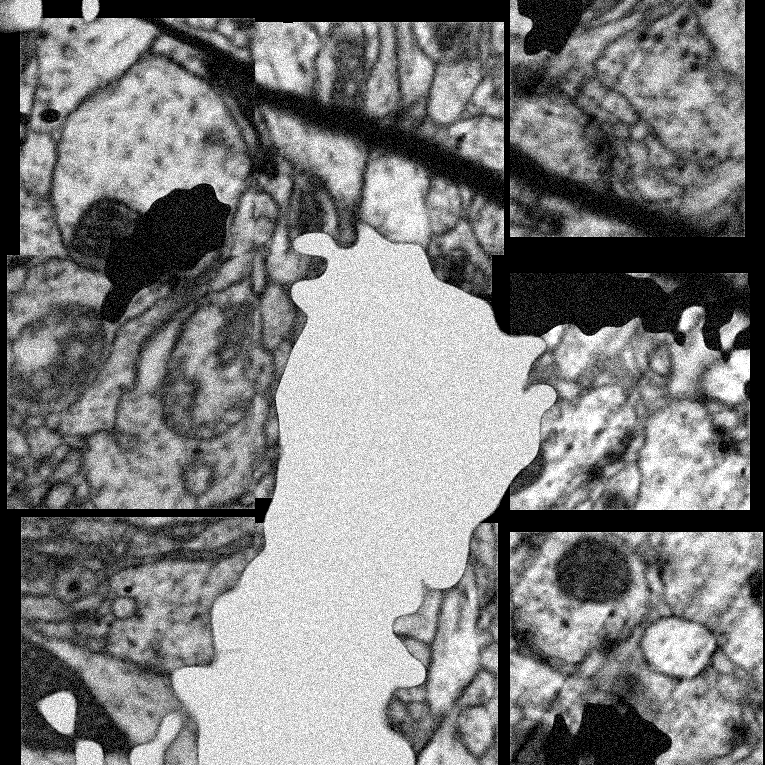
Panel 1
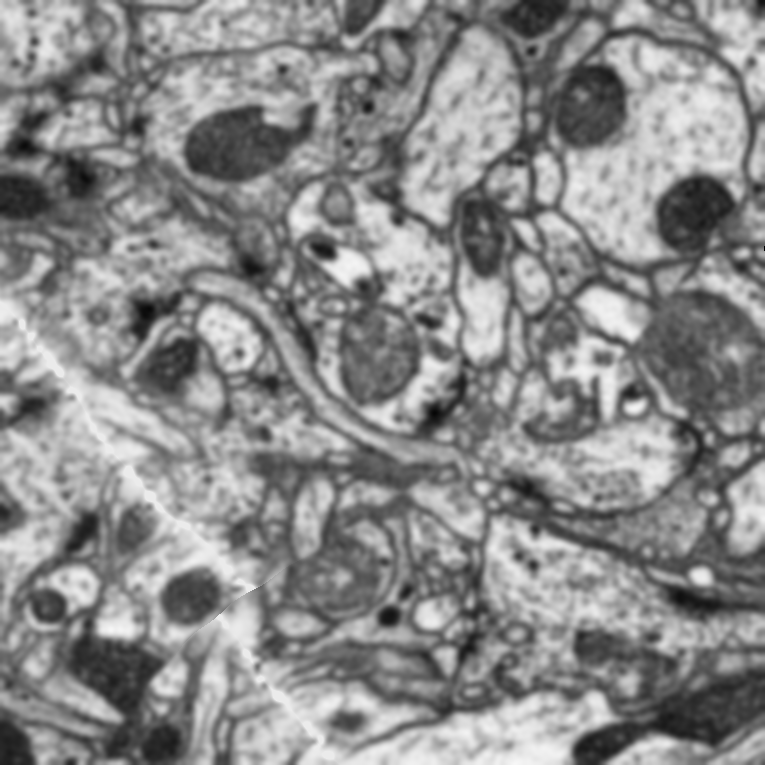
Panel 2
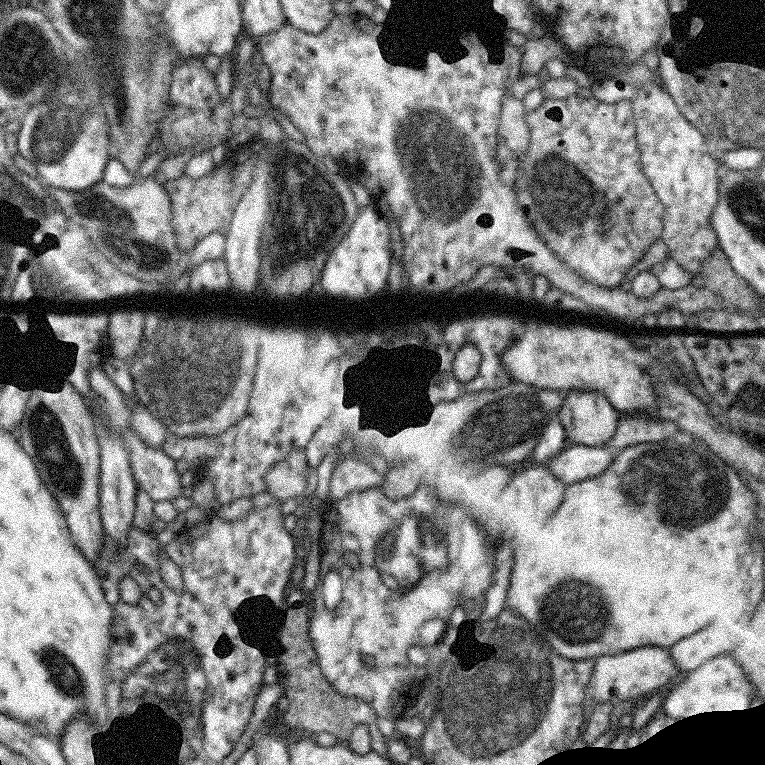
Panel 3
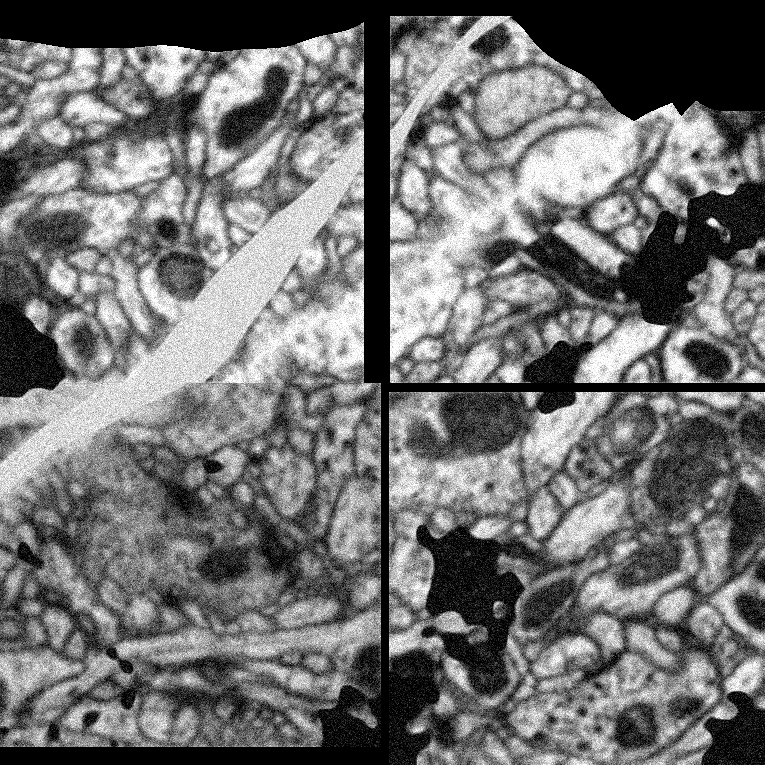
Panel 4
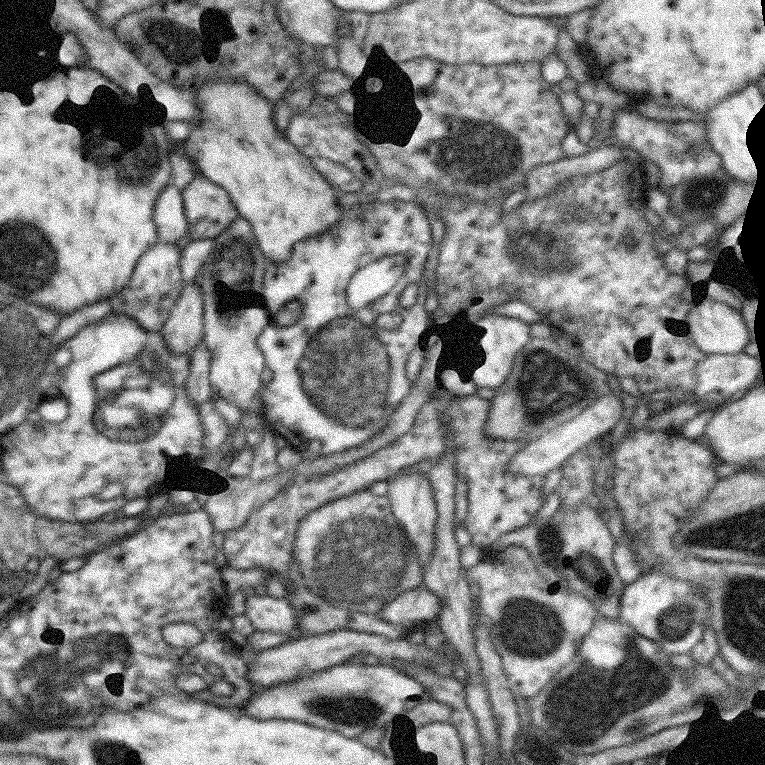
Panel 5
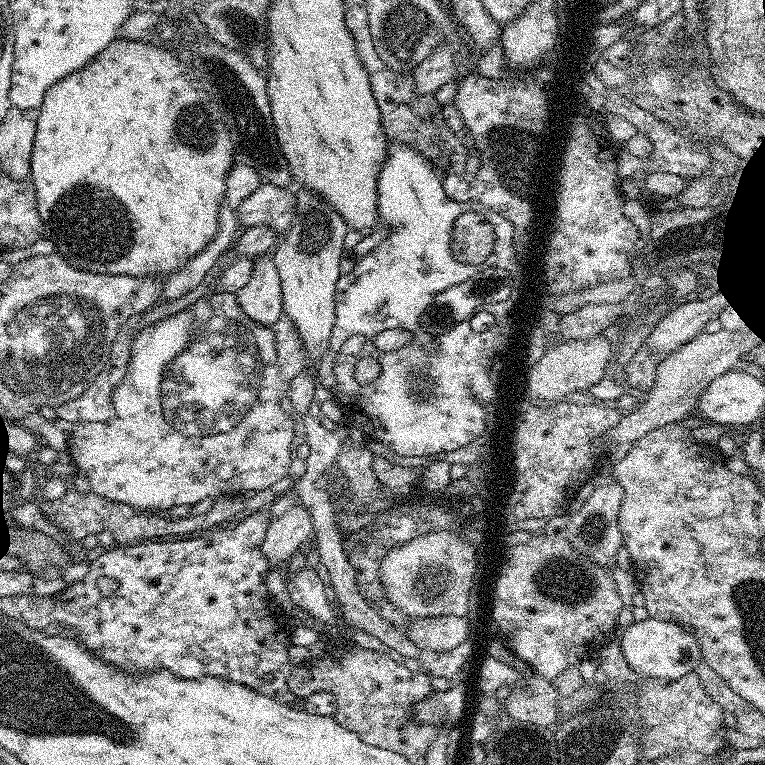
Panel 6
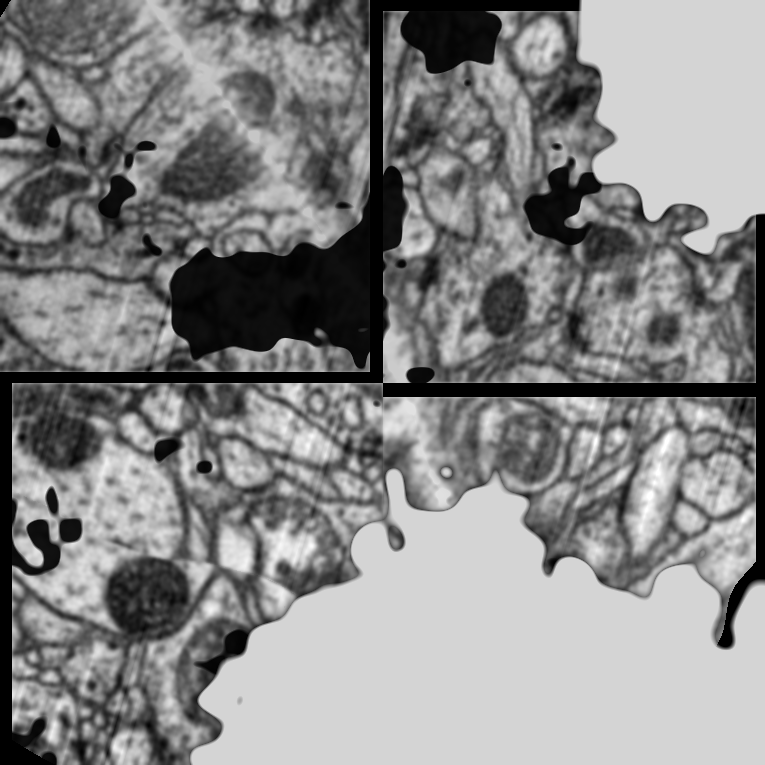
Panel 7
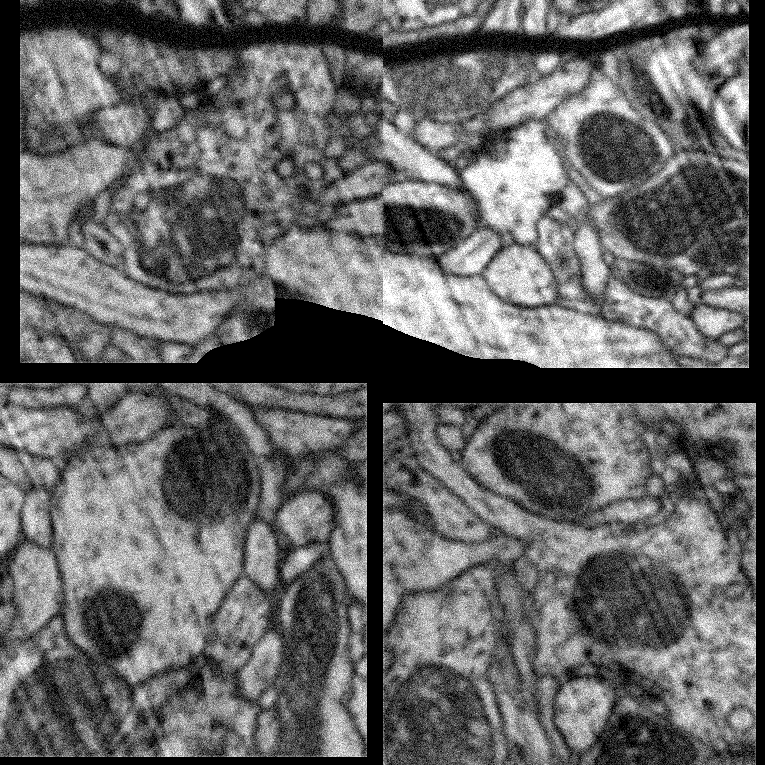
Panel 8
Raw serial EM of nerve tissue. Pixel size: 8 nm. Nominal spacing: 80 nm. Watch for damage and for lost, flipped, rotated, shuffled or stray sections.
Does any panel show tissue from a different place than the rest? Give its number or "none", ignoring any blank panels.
4

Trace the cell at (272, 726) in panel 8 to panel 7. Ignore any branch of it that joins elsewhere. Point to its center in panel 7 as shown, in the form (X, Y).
(305, 475)

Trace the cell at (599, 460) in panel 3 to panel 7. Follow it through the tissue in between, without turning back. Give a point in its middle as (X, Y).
(132, 426)

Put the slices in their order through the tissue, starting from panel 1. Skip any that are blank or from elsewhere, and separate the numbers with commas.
1, 6, 7, 2, 5, 3, 8

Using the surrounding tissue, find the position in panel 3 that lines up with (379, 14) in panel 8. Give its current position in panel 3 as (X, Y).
(319, 422)

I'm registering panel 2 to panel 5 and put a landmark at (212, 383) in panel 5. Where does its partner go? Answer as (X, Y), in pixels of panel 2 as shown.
(509, 357)

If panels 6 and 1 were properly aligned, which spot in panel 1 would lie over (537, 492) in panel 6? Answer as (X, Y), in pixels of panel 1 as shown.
(560, 478)

